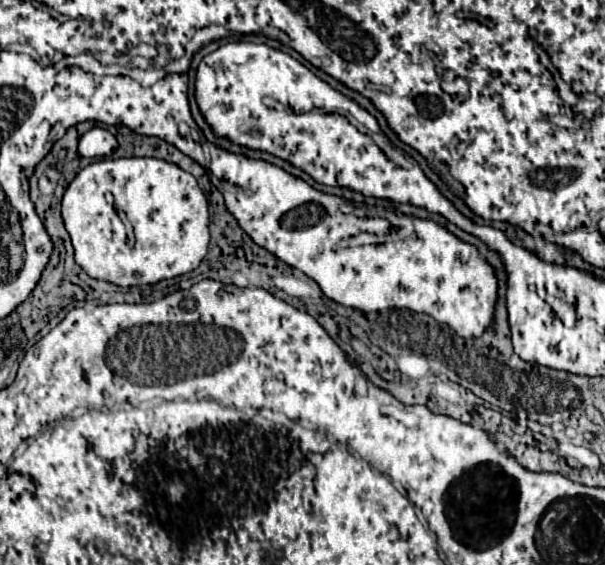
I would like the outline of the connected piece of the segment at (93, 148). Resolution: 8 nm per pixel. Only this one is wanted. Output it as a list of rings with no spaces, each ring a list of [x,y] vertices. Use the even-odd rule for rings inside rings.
[[[93,127],[83,133],[77,141],[77,151],[81,157],[109,157],[117,147],[115,135],[103,127]]]

